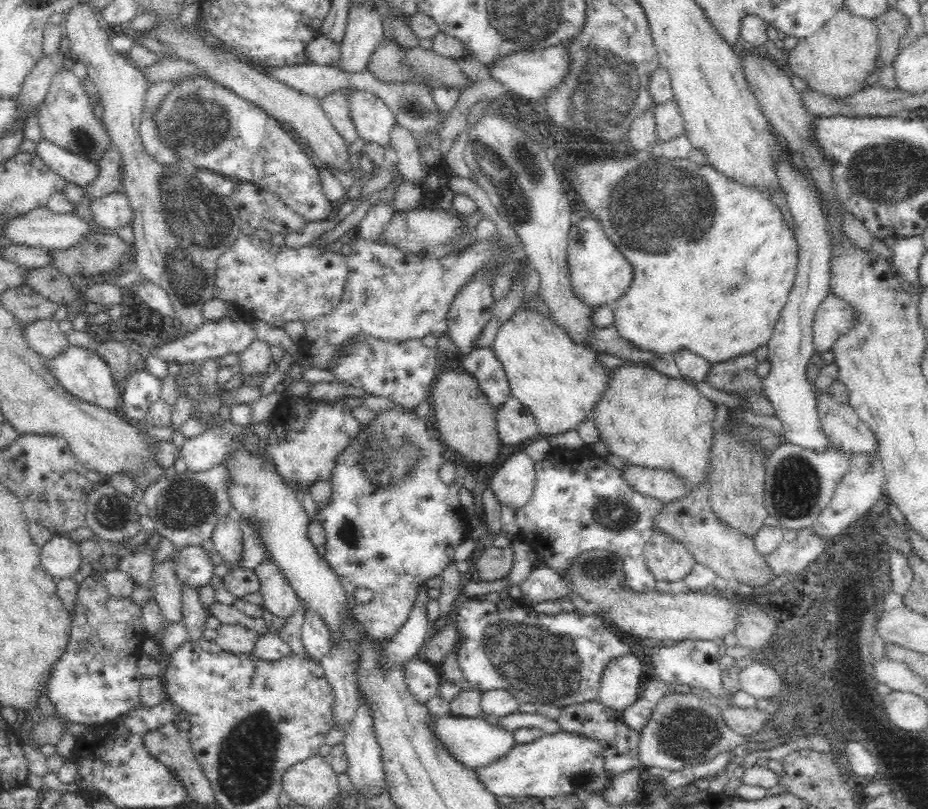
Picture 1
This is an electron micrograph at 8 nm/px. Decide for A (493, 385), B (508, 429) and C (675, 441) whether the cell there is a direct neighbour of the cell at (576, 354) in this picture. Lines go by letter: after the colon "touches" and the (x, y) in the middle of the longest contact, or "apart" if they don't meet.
A: touches (502, 369)
B: touches (528, 409)
C: touches (603, 390)

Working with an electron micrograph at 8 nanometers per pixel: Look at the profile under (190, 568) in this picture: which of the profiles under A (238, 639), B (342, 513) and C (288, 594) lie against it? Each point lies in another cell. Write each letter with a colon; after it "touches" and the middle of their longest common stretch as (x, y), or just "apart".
A: apart
B: apart
C: apart

